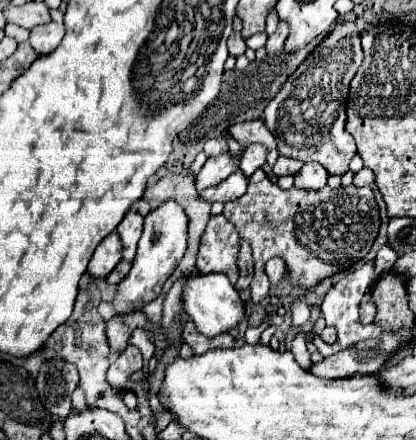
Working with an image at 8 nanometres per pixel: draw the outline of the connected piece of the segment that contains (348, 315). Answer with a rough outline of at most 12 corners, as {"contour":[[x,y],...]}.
{"contour":[[373,262],[347,274],[327,292],[323,318],[337,330],[335,344],[315,338],[323,356],[381,334],[359,322]]}

